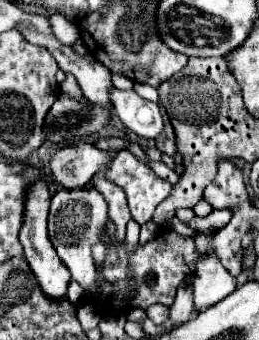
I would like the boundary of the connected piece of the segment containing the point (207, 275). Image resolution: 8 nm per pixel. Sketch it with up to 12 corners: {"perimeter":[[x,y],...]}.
{"perimeter":[[215,231],[195,233],[199,267],[193,273],[195,311],[237,289],[215,257]]}

